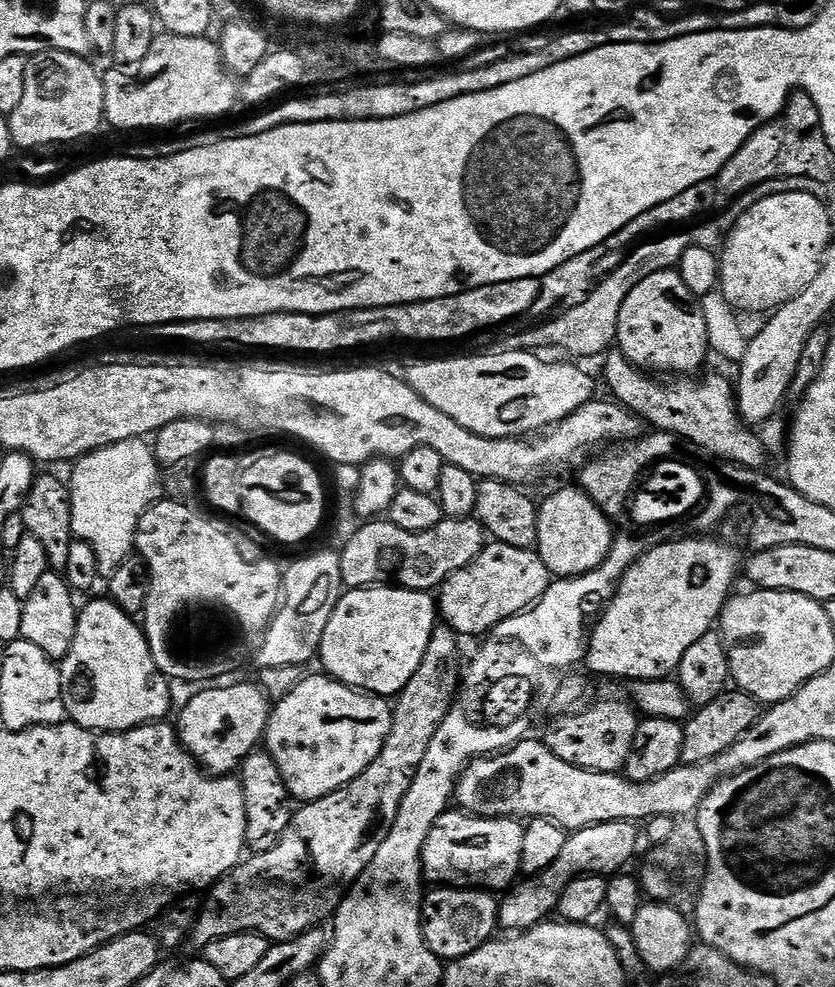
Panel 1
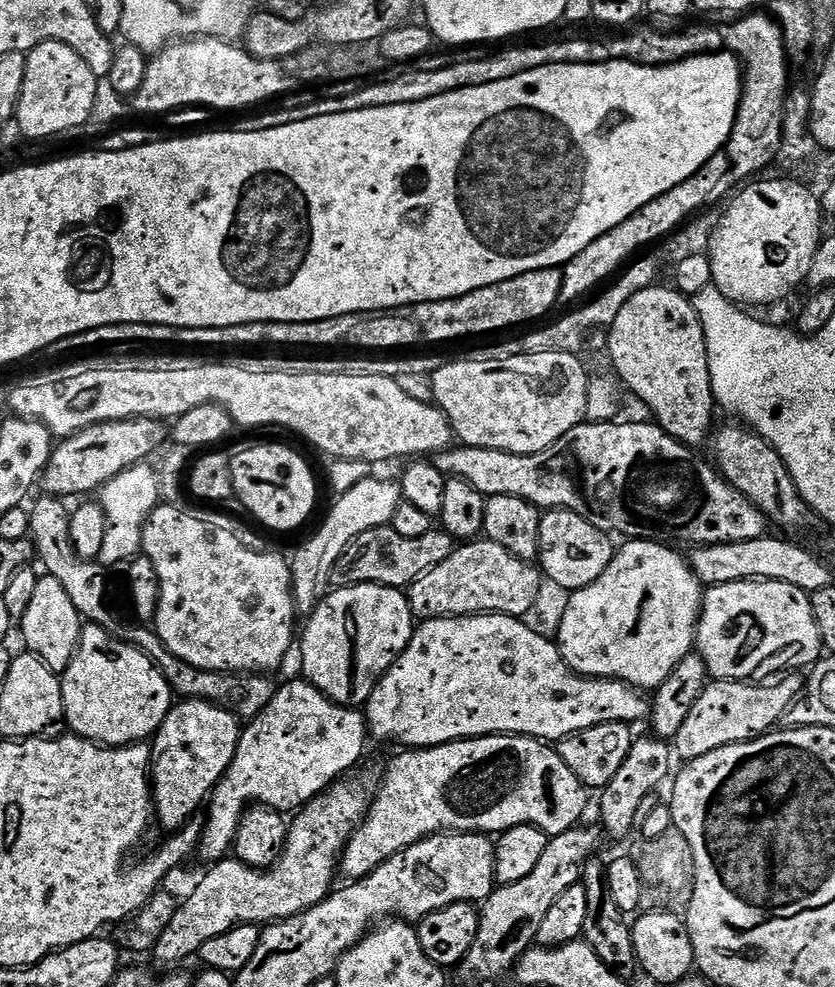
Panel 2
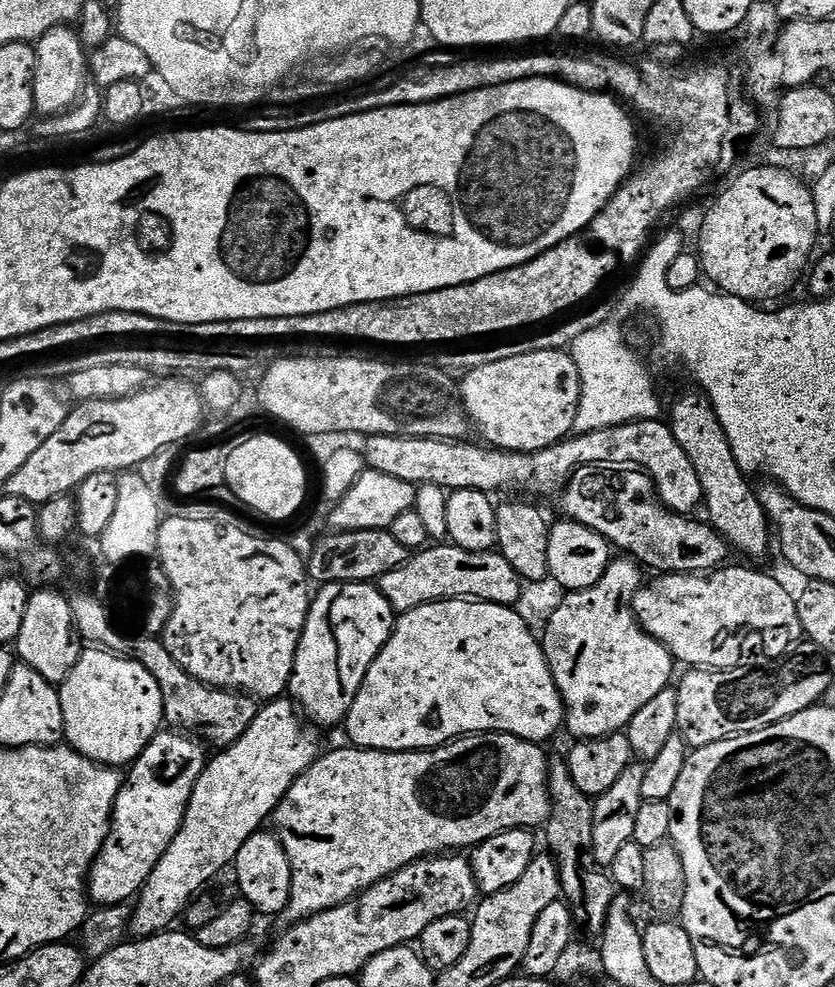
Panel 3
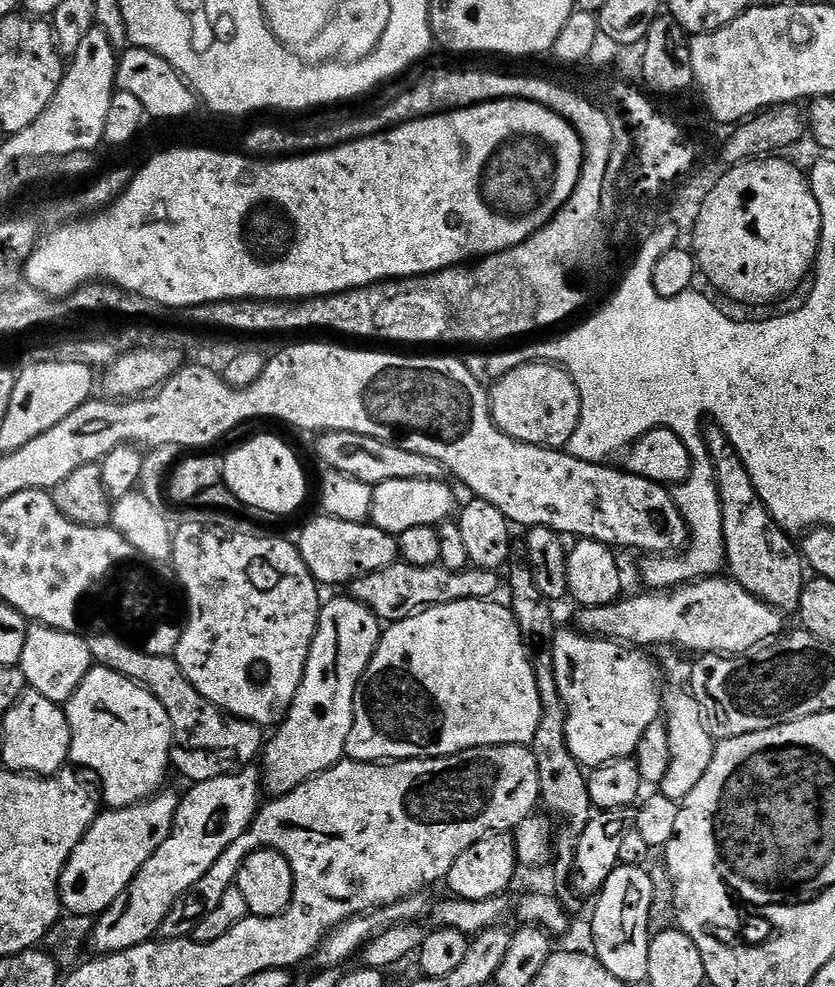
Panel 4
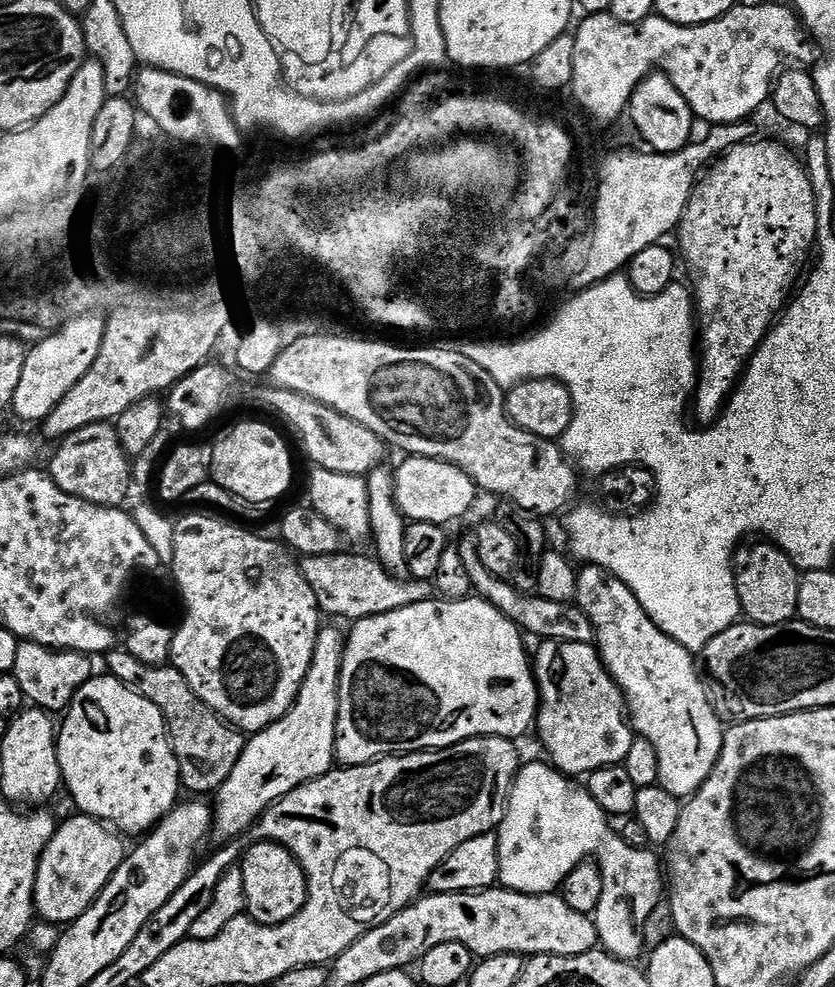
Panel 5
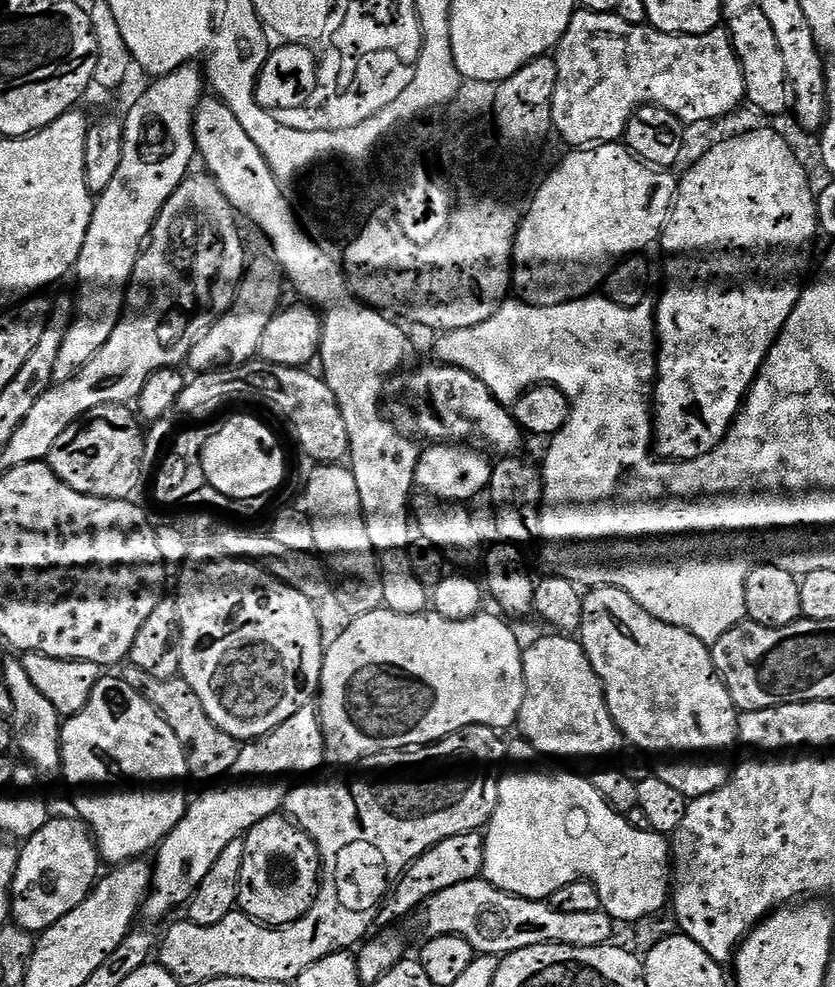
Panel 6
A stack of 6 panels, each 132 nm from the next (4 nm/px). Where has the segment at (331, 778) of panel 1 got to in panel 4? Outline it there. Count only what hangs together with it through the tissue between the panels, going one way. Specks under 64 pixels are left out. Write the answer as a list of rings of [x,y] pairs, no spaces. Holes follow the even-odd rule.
[[[248,770],[237,771],[240,772],[237,776],[227,774],[210,778],[209,781],[193,783],[189,787],[189,792],[183,793],[172,823],[172,833],[168,835],[166,842],[162,842],[162,846],[158,846],[158,850],[154,850],[154,854],[150,854],[150,862],[146,862],[146,866],[142,866],[142,870],[138,870],[134,882],[130,882],[127,890],[105,912],[100,913],[95,921],[90,941],[93,953],[111,954],[130,950],[139,944],[149,943],[155,937],[152,935],[155,932],[157,935],[163,929],[164,919],[168,917],[173,906],[192,890],[194,885],[206,874],[206,870],[210,870],[210,866],[214,866],[214,862],[218,862],[219,856],[230,846],[230,842],[234,842],[234,838],[238,838],[248,829],[248,825],[255,818],[258,805],[261,803],[262,784],[257,773],[255,776],[252,772],[244,771]]]

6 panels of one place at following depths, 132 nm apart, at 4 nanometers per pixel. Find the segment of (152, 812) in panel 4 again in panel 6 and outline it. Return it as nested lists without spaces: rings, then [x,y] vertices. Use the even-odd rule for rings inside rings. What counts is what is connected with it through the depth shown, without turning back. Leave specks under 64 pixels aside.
[[[49,819],[48,824],[42,826],[38,834],[23,841],[19,849],[20,861],[16,864],[12,883],[10,916],[23,932],[44,933],[79,906],[98,883],[102,861],[95,839],[83,820],[71,819]]]

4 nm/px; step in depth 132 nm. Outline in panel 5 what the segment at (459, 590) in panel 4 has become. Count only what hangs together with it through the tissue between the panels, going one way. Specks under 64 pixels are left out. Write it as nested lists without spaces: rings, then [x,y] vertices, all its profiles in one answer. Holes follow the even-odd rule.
[[[341,550],[333,556],[303,557],[299,565],[325,617],[341,616],[347,622],[355,622],[378,614],[390,614],[394,610],[426,602],[434,596],[431,579],[401,578],[390,574],[372,554],[359,556],[356,552]]]

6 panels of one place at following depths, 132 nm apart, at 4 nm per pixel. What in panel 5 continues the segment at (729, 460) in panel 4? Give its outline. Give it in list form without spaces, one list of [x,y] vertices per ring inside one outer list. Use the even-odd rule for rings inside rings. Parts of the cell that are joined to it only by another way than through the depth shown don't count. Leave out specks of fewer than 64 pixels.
[[[748,542],[737,548],[734,571],[740,610],[751,623],[760,624],[765,628],[790,624],[797,619],[798,586],[802,572],[775,544]]]

